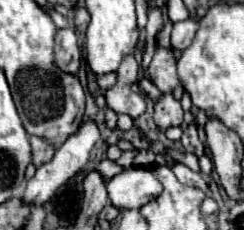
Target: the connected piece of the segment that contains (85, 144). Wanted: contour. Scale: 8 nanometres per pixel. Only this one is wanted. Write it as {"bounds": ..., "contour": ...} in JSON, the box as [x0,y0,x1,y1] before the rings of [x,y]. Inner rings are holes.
{"bounds":[22,123,100,205],"contour":[[[84,123],[84,125],[80,125],[78,133],[70,135],[68,141],[66,141],[60,149],[56,149],[54,157],[52,157],[48,163],[40,165],[40,167],[36,169],[36,175],[34,175],[32,179],[28,179],[26,189],[24,189],[24,193],[22,193],[22,201],[24,201],[26,205],[44,205],[44,203],[56,193],[56,189],[58,189],[60,185],[64,185],[64,183],[66,183],[72,175],[76,175],[80,169],[84,169],[84,165],[88,163],[90,149],[94,147],[94,143],[96,143],[98,139],[100,139],[100,133],[98,133],[98,127],[96,127],[94,123]]]}

